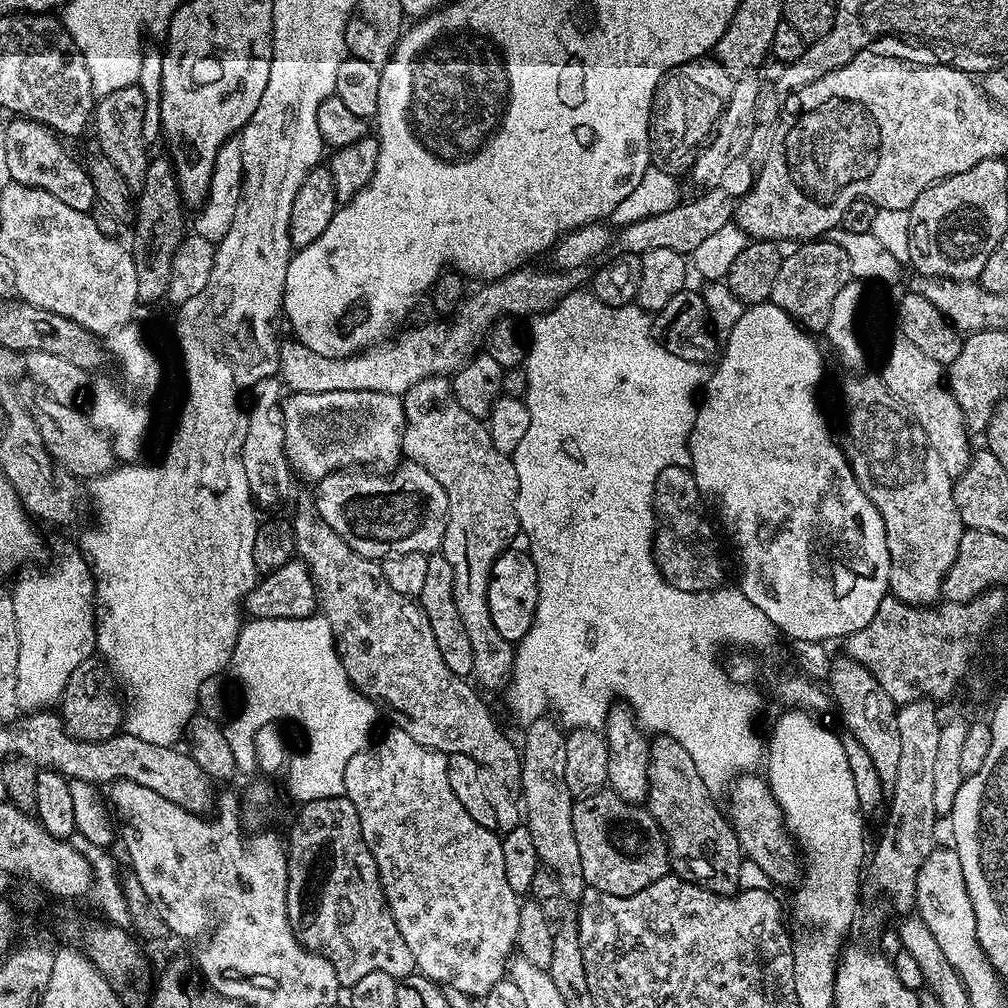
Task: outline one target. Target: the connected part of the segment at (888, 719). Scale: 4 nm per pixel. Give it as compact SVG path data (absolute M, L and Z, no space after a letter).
M840 654L836 661L831 661L828 672L827 691L834 701L835 707L840 707L840 712L844 715L844 724L847 731L857 742L874 758L874 770L878 770L878 778L882 780L885 793L892 793L894 790L894 778L898 778L898 757L902 754L902 741L898 735L898 718L896 713L898 705L886 690L882 690L882 685L874 674L862 662L854 662L846 654Z

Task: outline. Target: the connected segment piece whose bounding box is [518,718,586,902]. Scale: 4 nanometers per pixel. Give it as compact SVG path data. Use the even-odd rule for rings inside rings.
M552 718L531 721L524 732L520 758L520 787L522 820L534 838L541 865L558 878L565 897L579 901L586 891L582 874L582 857L578 855L578 842L574 842L572 805L574 793L566 786L566 742L561 725ZM524 795L524 800L523 796Z

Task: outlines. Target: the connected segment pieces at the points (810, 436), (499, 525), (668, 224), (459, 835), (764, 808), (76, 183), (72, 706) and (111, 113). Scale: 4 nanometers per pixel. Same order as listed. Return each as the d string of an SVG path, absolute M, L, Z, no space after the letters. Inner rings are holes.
M774 303L750 304L745 307L742 318L738 318L738 322L727 329L728 341L724 344L724 353L703 385L694 426L688 439L688 460L701 497L716 496L720 503L720 520L740 555L740 591L747 592L752 597L754 606L758 606L758 610L762 610L762 614L770 618L777 633L784 635L785 632L795 642L829 642L828 640L836 640L839 636L840 639L846 638L851 632L862 630L862 626L866 626L870 618L874 618L878 606L889 595L890 552L886 550L886 528L882 514L878 514L874 502L870 502L862 486L858 486L848 459L844 457L844 451L834 439L834 432L824 428L824 416L816 401L816 376L823 374L824 360L820 357L819 346L807 335L812 337ZM764 348L768 348L768 360L763 356Z
M443 376L422 378L422 382L414 382L410 390L405 392L404 433L402 434L402 452L413 464L420 464L427 472L434 474L446 490L448 499L448 521L444 531L442 553L450 562L454 574L454 603L458 605L458 618L462 618L462 626L466 626L466 635L470 637L470 646L474 649L474 666L472 676L481 689L507 689L512 678L512 667L516 650L513 641L502 638L490 618L488 602L488 583L494 562L504 552L509 551L516 532L521 531L516 513L516 491L518 490L518 474L512 465L509 453L500 452L488 433L488 425L483 419L458 406L452 393L451 383Z
M708 190L697 200L685 199L683 202L666 210L665 213L654 214L653 217L642 218L632 224L623 225L615 233L614 244L620 252L633 252L641 257L650 250L674 250L681 254L690 254L710 234L715 233L722 226L734 220L733 201L720 200L719 191ZM688 200L688 201L687 201Z
M393 727L391 731L386 733L380 741L377 739L375 742L369 743L368 747L362 749L358 754L354 754L354 758L350 758L350 762L346 762L344 795L352 803L354 810L358 810L362 838L366 842L370 854L374 854L374 862L378 866L378 874L388 909L390 914L394 914L398 934L402 934L406 946L410 946L410 954L414 954L414 962L419 975L427 976L429 980L433 980L438 985L462 990L473 998L483 997L495 983L505 979L510 957L516 948L518 914L522 903L517 892L510 890L510 882L506 882L506 865L502 859L501 837L493 829L478 826L478 822L474 822L474 818L470 818L470 814L466 814L462 802L458 802L458 798L454 798L454 790L450 790L450 778L446 774L448 756L445 753L436 752L433 748L426 746L418 746L418 742L414 742L414 738L410 738L410 734L406 734L401 728Z
M745 774L732 783L730 789L730 797L732 801L729 802L728 808L726 804L726 812L732 822L732 828L736 831L736 837L740 843L740 851L747 859L754 861L755 865L759 867L772 879L773 885L780 886L780 884L795 885L802 876L802 856L798 851L798 845L791 832L788 831L784 823L784 815L778 806L778 802L774 798L774 794L770 790L767 779L763 775Z
M12 118L2 135L6 138L6 170L11 183L41 188L48 194L54 194L66 206L74 206L74 210L91 213L97 207L98 201L94 182L90 178L87 167L79 164L70 153L64 149L65 141L53 132L47 124L27 118Z
M91 658L82 662L70 674L58 701L58 715L64 721L64 725L72 735L86 742L102 742L117 735L124 723L125 711L117 681L107 663L100 658Z
M137 83L97 99L94 132L96 128L99 151L106 158L110 158L110 162L114 162L115 168L122 173L122 178L126 178L129 188L133 190L139 190L146 182L146 170L150 159L150 144L142 134L142 118L146 118L146 98Z

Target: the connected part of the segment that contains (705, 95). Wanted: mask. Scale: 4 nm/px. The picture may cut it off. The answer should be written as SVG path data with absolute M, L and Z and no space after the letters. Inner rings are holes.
M677 66L673 68L663 80L660 81L660 85L658 85L656 88L656 95L652 97L652 119L648 122L648 145L652 151L652 164L657 168L666 170L666 174L670 174L671 176L675 177L679 177L681 175L680 172L687 173L692 169L694 162L696 161L696 157L699 156L700 152L707 145L708 141L711 140L712 133L716 131L716 124L720 120L721 112L724 111L724 100L722 99L721 93L719 96L719 94L716 93L710 85L703 84L703 82L700 80L695 80L695 78L692 77L686 69L687 67Z

